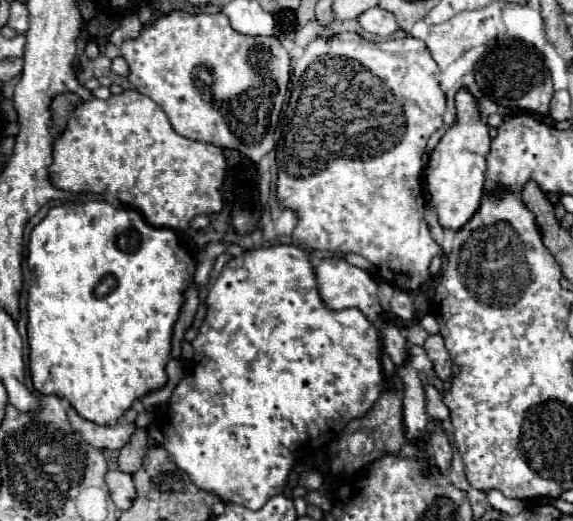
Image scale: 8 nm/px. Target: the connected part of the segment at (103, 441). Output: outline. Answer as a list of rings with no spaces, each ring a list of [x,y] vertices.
[[[68,407],[66,413],[68,413],[68,419],[70,419],[74,431],[78,431],[86,443],[90,443],[92,447],[98,447],[98,449],[122,449],[136,429],[136,425],[134,425],[136,411],[134,409],[128,409],[122,415],[122,419],[118,419],[118,423],[112,427],[92,423],[92,421],[80,417],[72,407]]]

